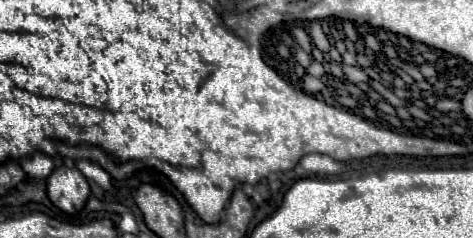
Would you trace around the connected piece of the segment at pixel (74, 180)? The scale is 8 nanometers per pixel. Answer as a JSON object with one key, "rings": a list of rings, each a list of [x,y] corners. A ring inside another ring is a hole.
{"rings":[[[59,166],[47,178],[47,194],[57,208],[75,214],[89,198],[89,184],[75,166]]]}

